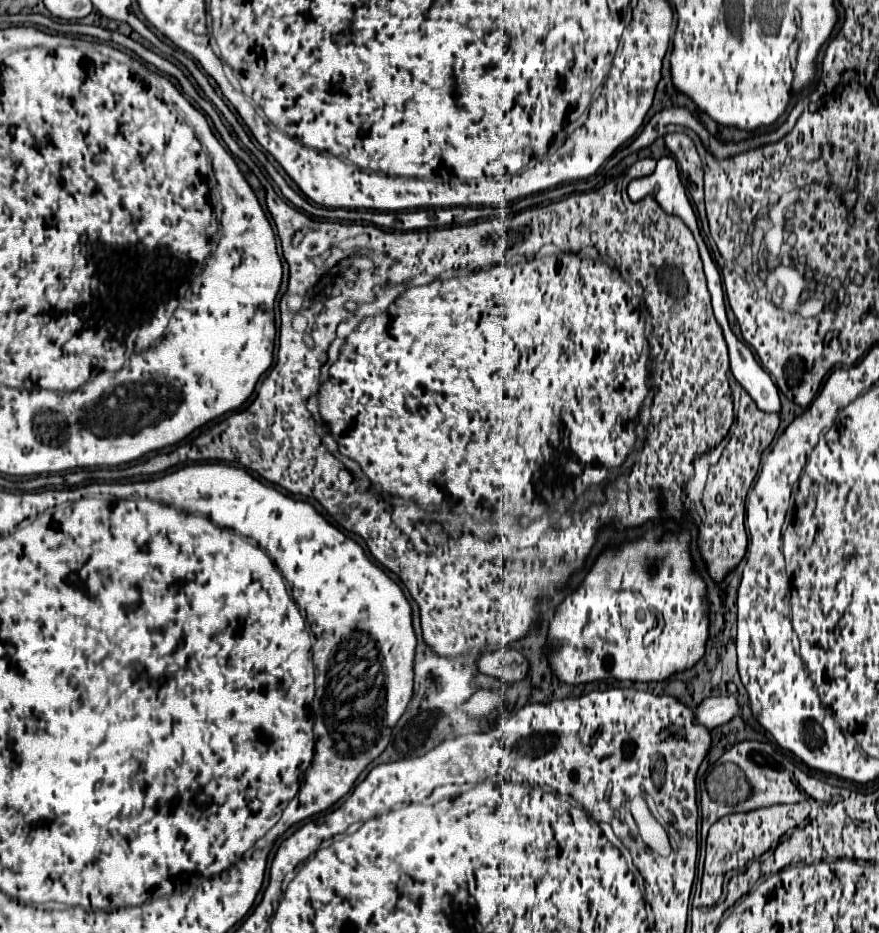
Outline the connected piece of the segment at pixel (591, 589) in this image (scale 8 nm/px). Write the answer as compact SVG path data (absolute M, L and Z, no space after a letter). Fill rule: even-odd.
M680 532L680 534L666 534L662 542L656 542L652 534L646 534L638 542L628 542L622 544L618 550L606 550L604 554L598 556L590 572L586 574L584 582L580 588L564 598L564 602L556 608L554 618L550 620L550 630L548 636L552 642L558 642L558 652L554 646L550 646L546 652L550 656L550 666L554 670L554 676L566 684L584 684L592 680L604 680L604 678L616 678L616 680L632 680L632 682L662 682L670 678L674 672L682 672L686 668L692 668L702 656L704 656L704 642L708 636L708 604L706 604L706 584L702 578L694 572L692 558L690 558L690 534ZM650 566L656 568L656 574L650 574Z

